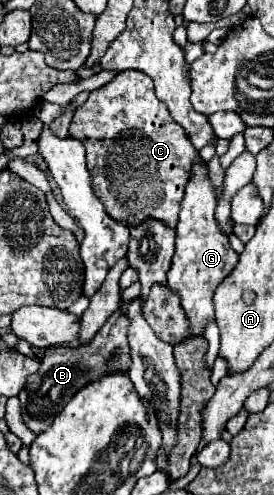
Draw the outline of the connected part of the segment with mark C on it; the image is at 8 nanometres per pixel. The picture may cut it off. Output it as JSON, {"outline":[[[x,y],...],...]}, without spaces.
{"outline":[[[120,72],[112,82],[92,90],[90,98],[74,112],[70,136],[78,138],[86,148],[94,194],[110,218],[124,222],[128,228],[148,218],[164,220],[168,228],[176,226],[192,166],[206,162],[188,144],[166,104],[156,98],[152,80],[144,72]]]}

